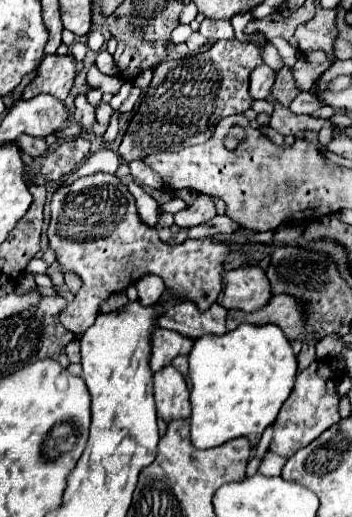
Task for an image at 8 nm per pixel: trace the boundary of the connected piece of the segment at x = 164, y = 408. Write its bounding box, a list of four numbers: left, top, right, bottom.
[153,366,191,424]

